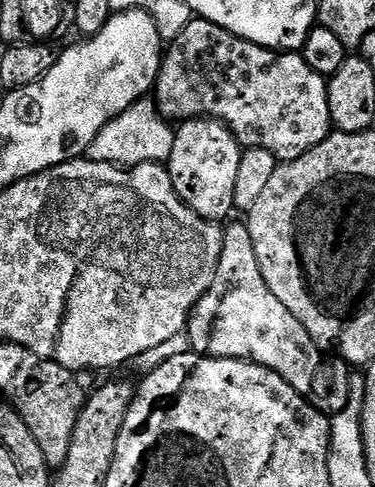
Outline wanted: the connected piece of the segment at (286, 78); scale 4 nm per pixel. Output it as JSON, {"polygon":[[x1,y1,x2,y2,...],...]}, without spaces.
{"polygon":[[201,17,191,18,177,33,179,35,175,37,174,44,171,47,169,44,163,54,158,81,152,92,152,99,158,102,157,114,162,119,217,119,229,127,243,148,259,147,286,161,300,158,332,134,327,76,312,70,301,54,279,53,269,47,249,43]]}

